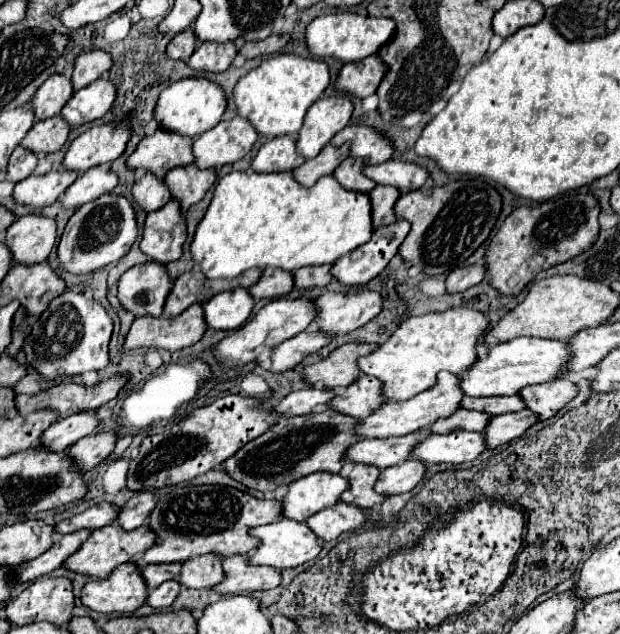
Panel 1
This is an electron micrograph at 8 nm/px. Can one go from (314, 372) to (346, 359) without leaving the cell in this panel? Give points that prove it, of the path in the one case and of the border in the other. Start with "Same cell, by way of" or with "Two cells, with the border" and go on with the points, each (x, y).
Same cell, by way of (314, 373)

